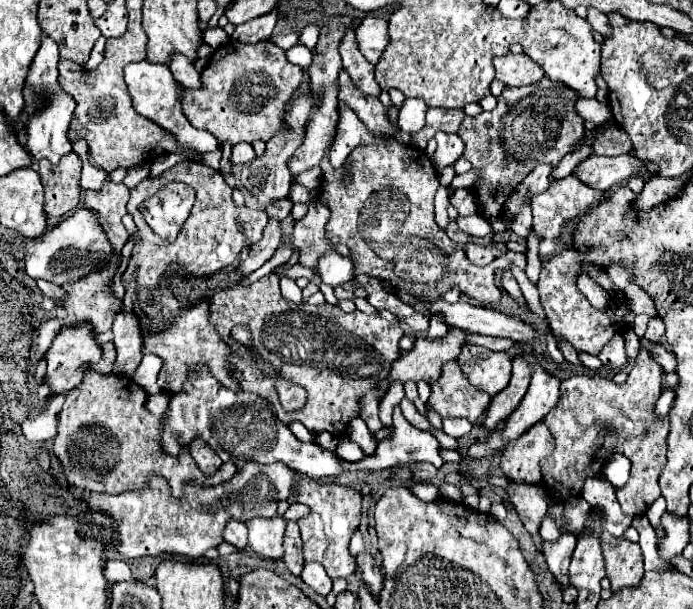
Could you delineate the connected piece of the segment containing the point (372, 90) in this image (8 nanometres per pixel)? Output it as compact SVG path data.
M347 29L341 45L339 45L339 53L343 57L343 69L349 73L351 81L365 93L369 95L379 95L381 87L375 81L373 75L373 65L369 61L365 61L365 57L359 51L359 43L355 39L355 29Z

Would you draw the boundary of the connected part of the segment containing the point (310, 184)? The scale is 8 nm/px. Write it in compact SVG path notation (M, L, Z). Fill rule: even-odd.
M313 167L313 169L297 175L295 181L297 181L299 185L307 187L307 189L316 189L319 187L319 183L321 183L321 169L319 169L319 167Z

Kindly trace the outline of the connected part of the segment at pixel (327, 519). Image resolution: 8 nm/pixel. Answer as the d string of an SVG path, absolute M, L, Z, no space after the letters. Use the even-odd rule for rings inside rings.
M301 479L297 483L297 501L311 507L309 517L303 517L297 525L303 539L305 561L317 561L325 567L329 577L349 577L357 565L349 553L349 539L359 527L361 519L361 493L339 483L315 483L313 479Z

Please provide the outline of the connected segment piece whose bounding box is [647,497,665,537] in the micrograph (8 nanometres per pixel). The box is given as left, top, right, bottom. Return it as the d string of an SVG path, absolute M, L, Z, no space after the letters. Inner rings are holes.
M659 497L659 499L649 507L649 511L647 511L647 517L649 517L651 525L653 525L655 531L657 531L657 537L663 537L663 535L665 535L665 529L663 529L661 523L659 523L659 517L663 515L663 511L665 511L665 499L663 499L663 497Z

